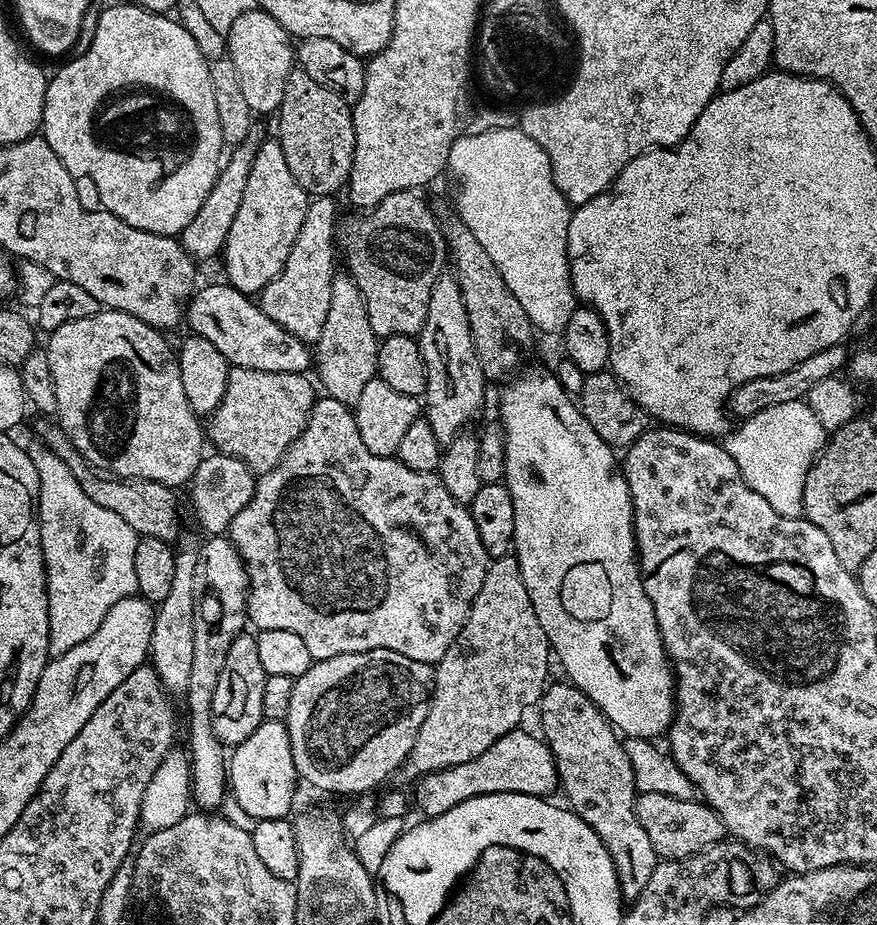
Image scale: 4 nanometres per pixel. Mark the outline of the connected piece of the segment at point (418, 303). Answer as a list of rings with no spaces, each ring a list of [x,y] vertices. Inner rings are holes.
[[[409,190],[406,192],[395,192],[394,194],[390,194],[386,198],[382,198],[382,202],[378,205],[376,205],[375,208],[371,209],[367,213],[368,216],[365,218],[364,221],[361,222],[360,225],[356,228],[356,233],[352,236],[352,241],[348,244],[348,272],[347,275],[350,277],[353,284],[356,285],[356,289],[360,291],[361,295],[364,296],[364,305],[366,306],[366,314],[368,315],[368,318],[370,320],[370,326],[372,327],[372,330],[376,337],[383,338],[386,336],[416,336],[419,334],[419,332],[422,330],[422,326],[426,322],[426,309],[430,307],[430,290],[434,290],[434,282],[436,281],[437,275],[438,275],[438,267],[436,268],[436,244],[438,248],[438,241],[441,239],[440,229],[438,227],[438,221],[434,215],[433,209],[430,207],[428,209],[428,204],[426,201],[423,200],[422,197],[420,197],[421,193],[416,190]]]

